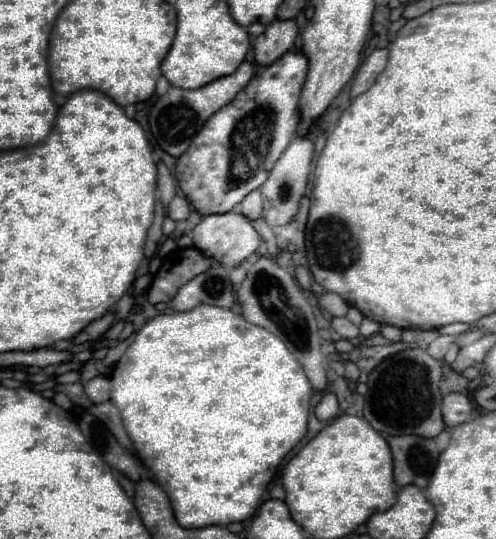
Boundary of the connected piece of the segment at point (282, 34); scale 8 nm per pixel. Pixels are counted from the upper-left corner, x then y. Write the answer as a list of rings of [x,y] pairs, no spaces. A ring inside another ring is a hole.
[[[272,21],[266,31],[254,39],[254,61],[256,65],[268,67],[284,53],[288,53],[296,41],[298,29],[294,21]]]

